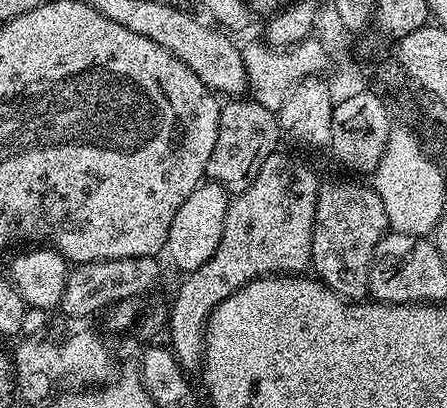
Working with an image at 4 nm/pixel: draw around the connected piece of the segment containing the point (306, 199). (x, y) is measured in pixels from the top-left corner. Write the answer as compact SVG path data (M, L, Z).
M277 153L266 157L266 165L262 165L262 169L258 169L258 177L254 177L254 181L250 185L250 189L246 189L241 195L235 196L228 204L228 212L226 213L226 225L222 229L222 241L218 241L218 249L214 249L214 257L210 257L210 261L206 261L206 265L202 265L197 271L189 271L183 276L184 279L180 283L180 288L176 291L176 297L172 301L172 308L169 309L168 315L166 311L166 323L168 319L168 339L171 352L176 356L177 361L188 373L192 373L196 367L199 368L204 362L204 328L208 326L208 319L212 315L212 311L218 305L222 305L222 301L226 301L226 297L230 297L234 293L238 293L238 289L242 289L246 284L252 283L256 279L271 277L274 275L300 275L309 270L312 261L312 230L314 229L314 213L316 212L316 202L318 201L318 193L322 179L318 177L306 164L300 159L295 159L292 155L283 155Z

